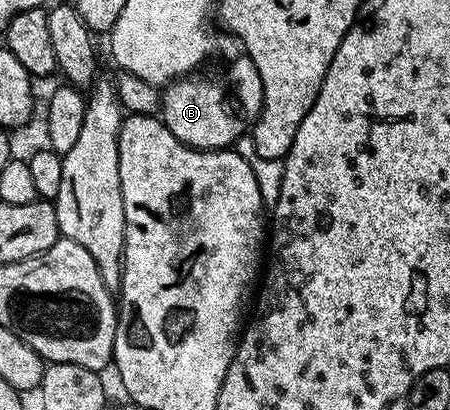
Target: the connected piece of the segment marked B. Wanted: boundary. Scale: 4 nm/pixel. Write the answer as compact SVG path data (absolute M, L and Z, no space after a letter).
M240 55L232 65L232 97L233 101L224 89L216 93L210 82L199 81L196 75L185 75L163 90L158 113L174 139L189 145L191 149L226 149L235 146L250 123L259 117L264 106L262 75L258 75L258 67L254 67L246 55Z

